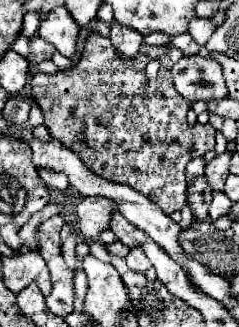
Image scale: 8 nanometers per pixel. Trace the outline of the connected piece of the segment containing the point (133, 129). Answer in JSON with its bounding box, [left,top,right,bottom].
[29,33,215,215]

